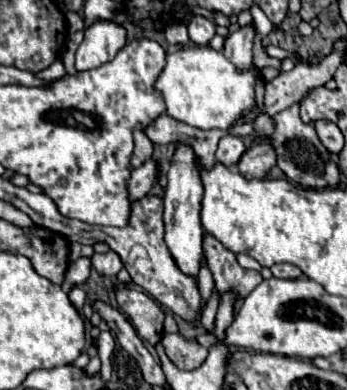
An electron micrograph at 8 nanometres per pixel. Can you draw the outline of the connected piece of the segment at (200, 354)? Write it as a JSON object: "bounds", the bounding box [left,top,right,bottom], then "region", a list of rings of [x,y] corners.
{"bounds":[161,334,207,371],"region":[[[164,334],[161,340],[167,357],[181,369],[191,371],[199,367],[207,359],[207,349],[197,345],[194,338],[186,338],[181,334]]]}

